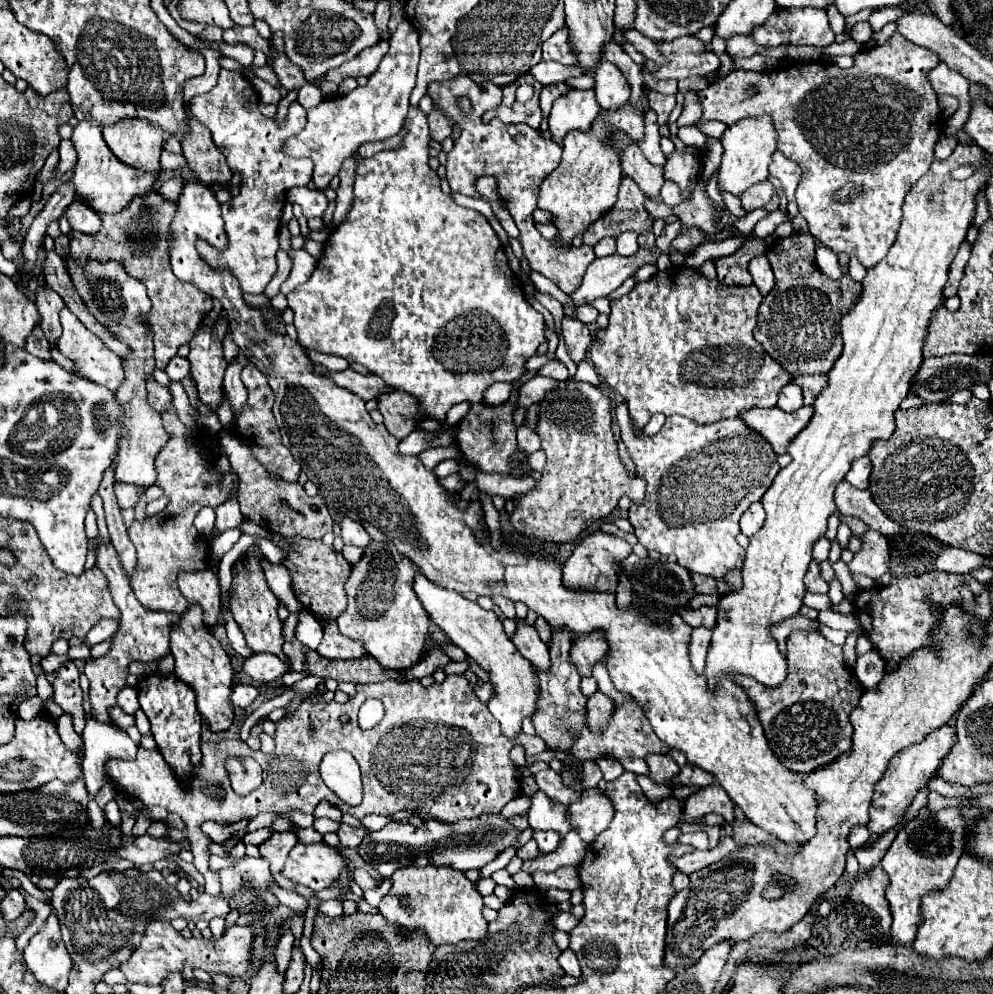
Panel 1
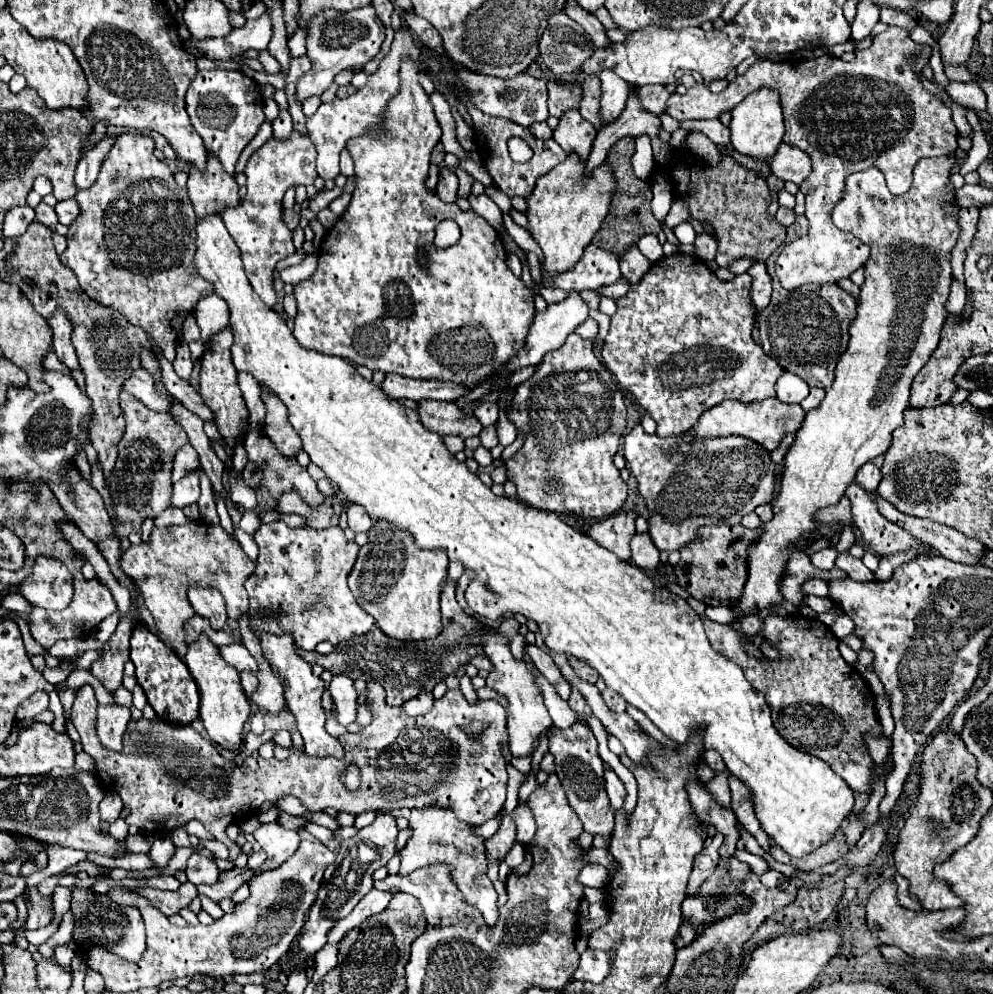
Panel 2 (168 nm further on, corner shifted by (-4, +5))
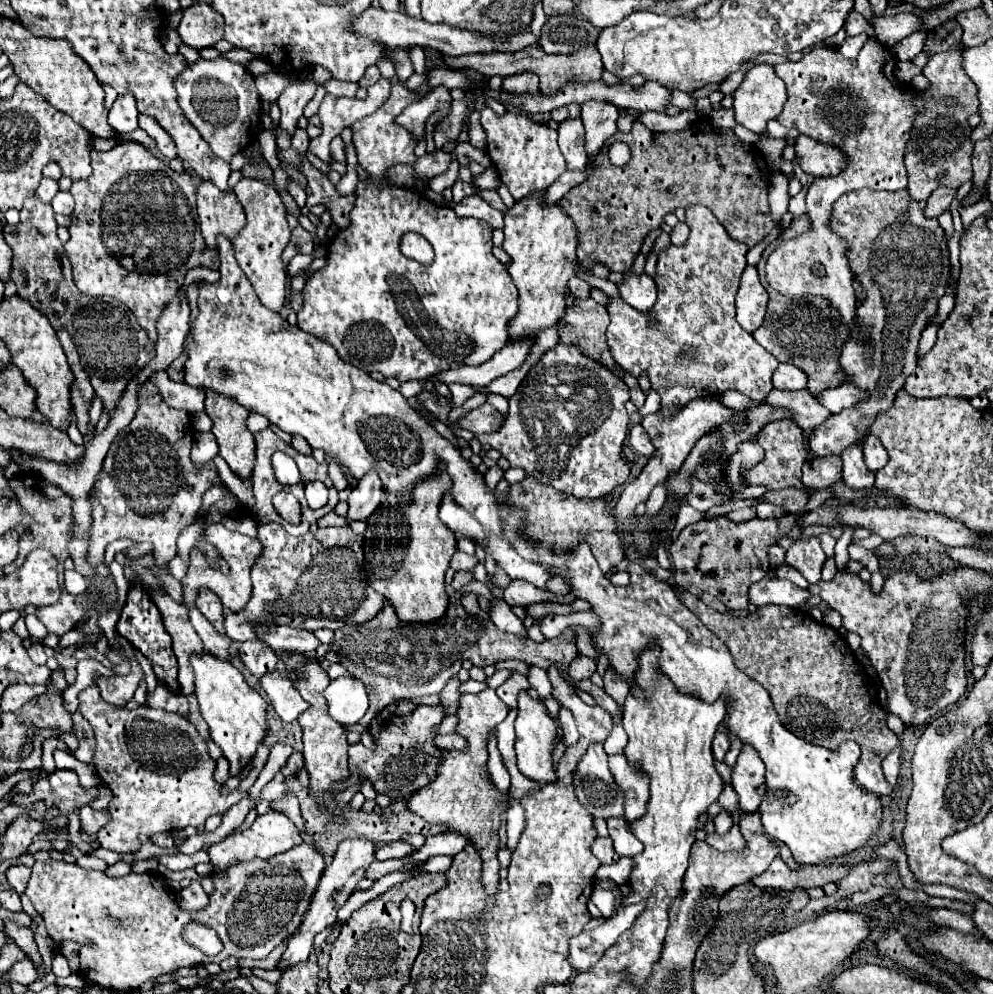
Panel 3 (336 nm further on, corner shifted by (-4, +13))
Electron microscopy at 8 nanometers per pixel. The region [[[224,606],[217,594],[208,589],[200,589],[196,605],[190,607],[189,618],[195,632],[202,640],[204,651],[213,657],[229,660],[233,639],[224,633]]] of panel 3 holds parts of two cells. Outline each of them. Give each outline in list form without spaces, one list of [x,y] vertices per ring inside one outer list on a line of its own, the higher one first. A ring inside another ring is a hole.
[[[200,589],[196,598],[196,605],[199,612],[203,614],[208,622],[218,632],[224,632],[224,615],[222,600],[217,594],[208,589]]]
[[[190,607],[189,618],[195,632],[202,640],[204,651],[209,652],[213,657],[226,660],[234,655],[231,651],[233,639],[229,638],[224,632],[215,630],[215,627],[206,620],[197,607]]]

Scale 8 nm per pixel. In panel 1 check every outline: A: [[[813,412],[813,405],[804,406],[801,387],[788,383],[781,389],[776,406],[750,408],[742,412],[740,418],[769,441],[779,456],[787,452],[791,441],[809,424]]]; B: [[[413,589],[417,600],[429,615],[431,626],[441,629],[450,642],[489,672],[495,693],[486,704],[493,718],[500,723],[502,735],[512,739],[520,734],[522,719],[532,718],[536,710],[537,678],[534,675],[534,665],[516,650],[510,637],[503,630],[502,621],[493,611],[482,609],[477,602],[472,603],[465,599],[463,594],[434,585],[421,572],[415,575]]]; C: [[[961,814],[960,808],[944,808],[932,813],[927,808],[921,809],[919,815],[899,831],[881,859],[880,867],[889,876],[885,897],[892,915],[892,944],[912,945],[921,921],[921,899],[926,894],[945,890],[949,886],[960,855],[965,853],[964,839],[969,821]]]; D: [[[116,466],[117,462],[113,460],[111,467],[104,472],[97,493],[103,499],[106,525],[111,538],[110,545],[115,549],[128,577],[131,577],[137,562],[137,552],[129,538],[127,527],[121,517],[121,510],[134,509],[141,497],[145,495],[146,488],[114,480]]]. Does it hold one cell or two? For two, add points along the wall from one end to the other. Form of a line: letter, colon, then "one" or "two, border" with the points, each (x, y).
A: two, border (776, 406), (786, 412), (791, 412), (801, 405), (803, 406)
B: one
C: one
D: two, border (114, 480), (113, 493), (121, 509)

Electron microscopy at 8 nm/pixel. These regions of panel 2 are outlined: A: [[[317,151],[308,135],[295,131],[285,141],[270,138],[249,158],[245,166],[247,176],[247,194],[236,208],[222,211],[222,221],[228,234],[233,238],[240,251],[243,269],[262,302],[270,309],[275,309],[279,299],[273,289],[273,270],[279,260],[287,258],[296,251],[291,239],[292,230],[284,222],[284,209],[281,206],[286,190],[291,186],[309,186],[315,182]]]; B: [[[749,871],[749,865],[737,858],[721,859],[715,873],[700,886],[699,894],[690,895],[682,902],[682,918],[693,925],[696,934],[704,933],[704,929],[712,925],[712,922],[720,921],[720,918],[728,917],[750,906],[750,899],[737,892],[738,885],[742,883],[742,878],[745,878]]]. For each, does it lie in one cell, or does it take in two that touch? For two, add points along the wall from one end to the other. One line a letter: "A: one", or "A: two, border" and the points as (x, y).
A: one
B: one

